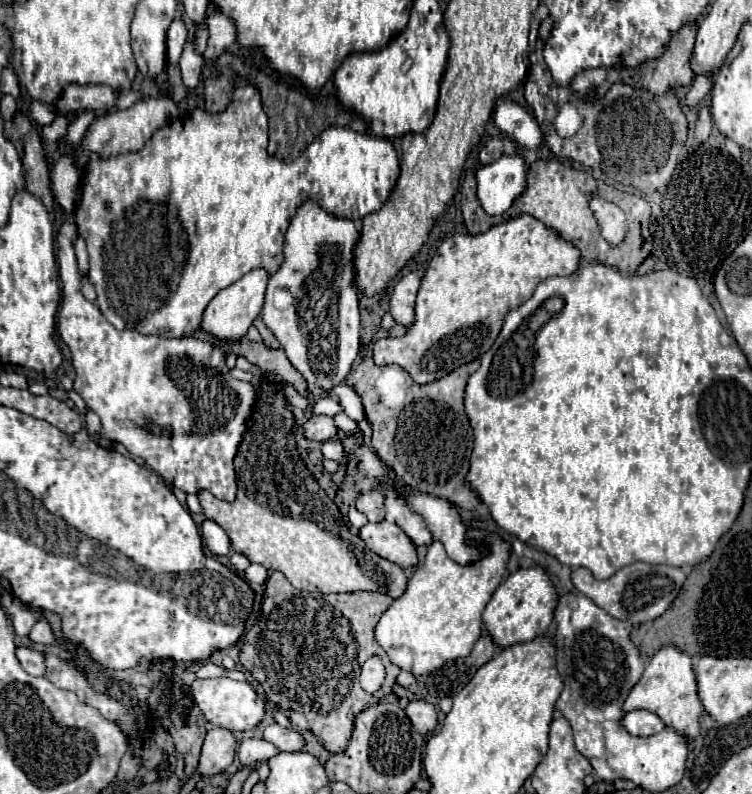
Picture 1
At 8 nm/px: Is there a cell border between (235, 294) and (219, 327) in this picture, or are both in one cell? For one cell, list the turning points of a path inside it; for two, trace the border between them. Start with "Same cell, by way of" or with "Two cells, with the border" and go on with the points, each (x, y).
Same cell, by way of (231, 311)

